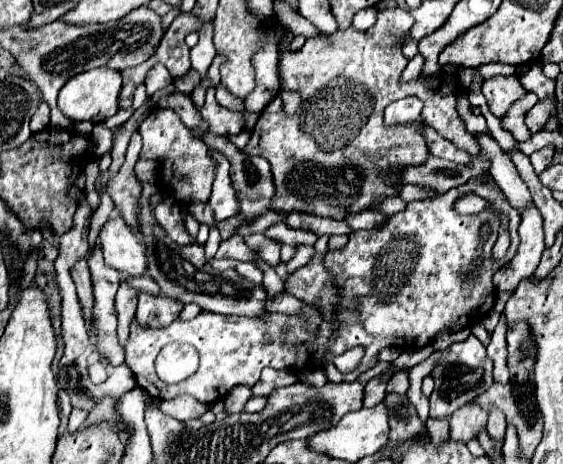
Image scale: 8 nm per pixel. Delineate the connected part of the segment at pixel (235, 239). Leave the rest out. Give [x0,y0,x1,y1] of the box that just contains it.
[216,236,260,262]

